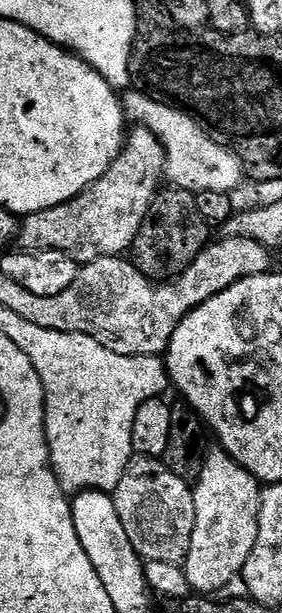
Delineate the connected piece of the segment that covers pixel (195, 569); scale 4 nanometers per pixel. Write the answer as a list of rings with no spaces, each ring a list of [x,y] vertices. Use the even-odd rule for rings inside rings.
[[[216,446],[209,451],[204,457],[204,465],[202,466],[202,474],[194,482],[192,493],[194,494],[194,534],[190,538],[190,554],[185,558],[182,565],[186,578],[188,579],[189,589],[196,594],[220,594],[220,591],[231,582],[232,579],[239,577],[243,573],[246,566],[246,558],[250,558],[250,550],[254,550],[254,542],[258,542],[258,510],[262,510],[262,494],[260,481],[256,480],[242,466],[238,466],[238,462],[234,462],[234,458],[230,458],[230,454],[226,454],[223,448]]]

